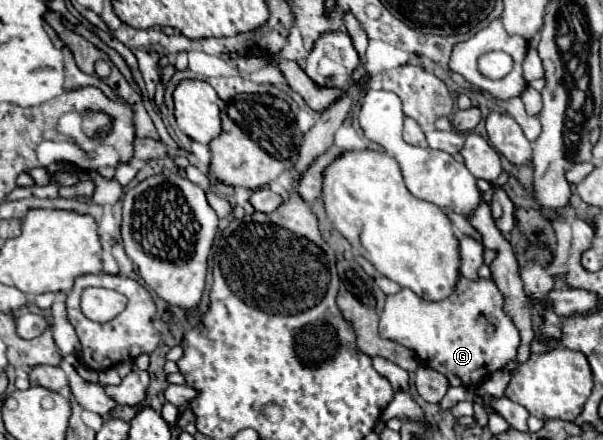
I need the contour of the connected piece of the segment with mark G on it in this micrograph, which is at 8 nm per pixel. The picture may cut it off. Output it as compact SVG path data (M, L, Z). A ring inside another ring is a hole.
M461 276L453 294L441 302L427 302L403 288L399 294L387 296L385 310L379 322L379 334L385 340L407 346L417 358L445 374L451 386L479 386L487 376L511 362L519 348L519 332L511 318L503 312L503 294L493 280L467 280ZM485 316L495 324L493 334L477 328L477 318Z

